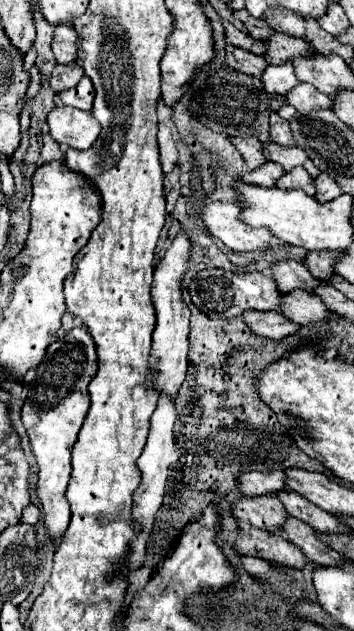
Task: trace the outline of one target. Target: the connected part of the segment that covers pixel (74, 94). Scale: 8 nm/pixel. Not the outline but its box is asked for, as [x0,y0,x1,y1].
[60,76,94,110]

